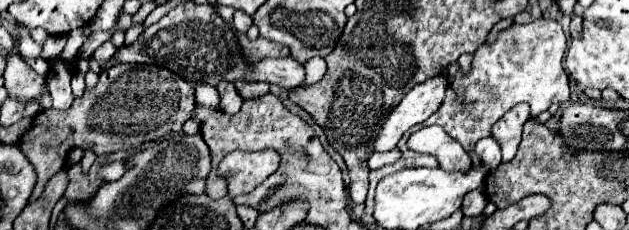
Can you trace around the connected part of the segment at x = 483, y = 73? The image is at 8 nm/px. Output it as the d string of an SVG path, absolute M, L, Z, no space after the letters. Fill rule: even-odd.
M540 17L528 25L510 25L498 35L494 45L482 45L474 53L472 69L466 77L458 71L452 85L446 89L446 97L440 109L430 115L426 123L415 125L400 139L398 147L402 157L386 167L370 171L370 191L366 199L366 213L374 213L374 191L382 177L402 171L404 167L439 167L438 161L428 153L406 151L406 141L412 133L425 127L425 125L440 125L452 139L456 139L466 151L474 149L476 141L490 135L490 127L516 103L528 103L532 117L546 111L550 105L560 105L570 99L570 85L568 75L564 71L564 55L568 49L566 35L562 27L546 17Z

